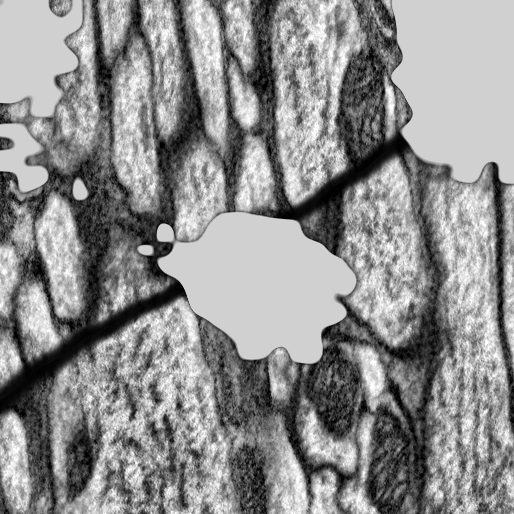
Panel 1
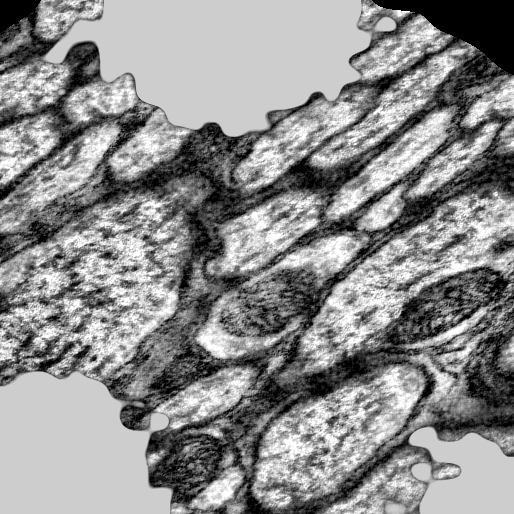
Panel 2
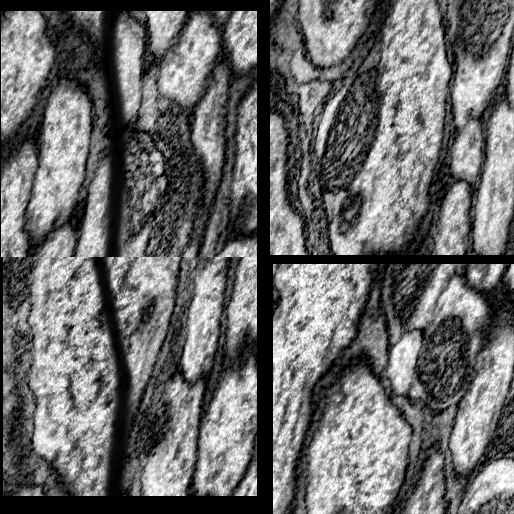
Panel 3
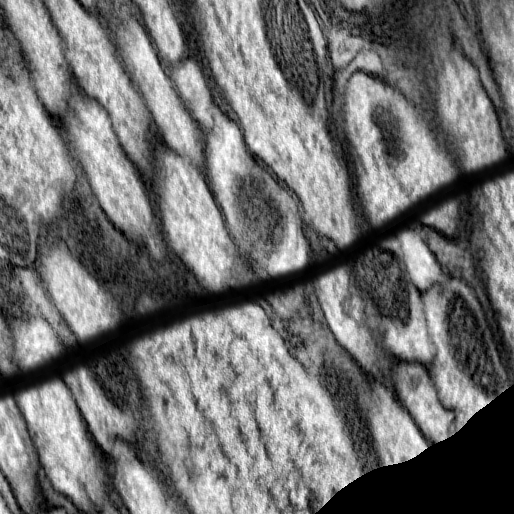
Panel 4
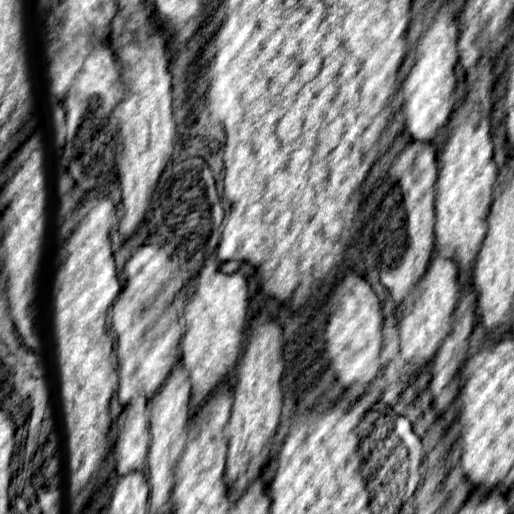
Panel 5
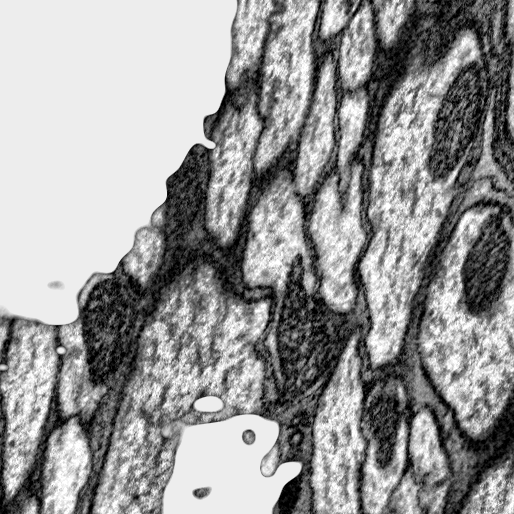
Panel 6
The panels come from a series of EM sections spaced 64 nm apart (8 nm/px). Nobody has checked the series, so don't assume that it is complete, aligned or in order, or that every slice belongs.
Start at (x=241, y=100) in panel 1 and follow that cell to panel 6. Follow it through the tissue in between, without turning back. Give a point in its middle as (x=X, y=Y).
(x=351, y=111)

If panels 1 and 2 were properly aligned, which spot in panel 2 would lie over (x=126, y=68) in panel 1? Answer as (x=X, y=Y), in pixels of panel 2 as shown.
(x=349, y=93)

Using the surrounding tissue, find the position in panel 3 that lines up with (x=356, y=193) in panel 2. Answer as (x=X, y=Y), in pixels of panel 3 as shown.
(x=504, y=152)

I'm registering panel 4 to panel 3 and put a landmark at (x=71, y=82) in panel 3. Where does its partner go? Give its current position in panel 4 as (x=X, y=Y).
(x=139, y=232)

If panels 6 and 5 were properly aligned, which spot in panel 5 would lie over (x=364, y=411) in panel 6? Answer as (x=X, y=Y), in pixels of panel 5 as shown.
(x=115, y=149)

